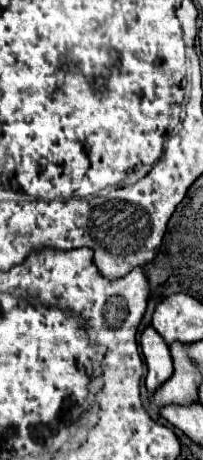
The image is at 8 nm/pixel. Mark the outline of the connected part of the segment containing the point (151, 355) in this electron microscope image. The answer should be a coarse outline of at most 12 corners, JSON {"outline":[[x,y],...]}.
{"outline":[[147,326],[141,350],[147,362],[147,390],[155,392],[173,374],[169,348]]}

